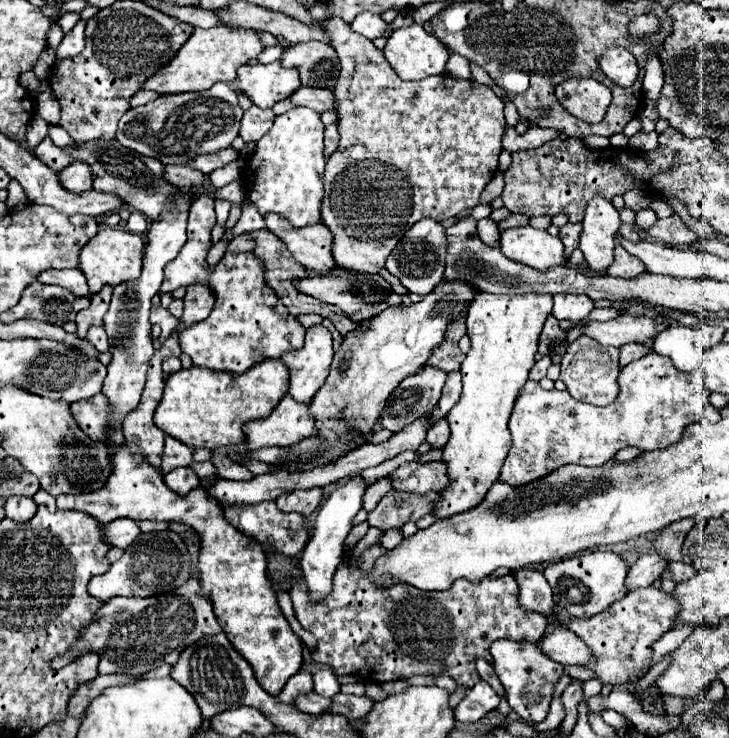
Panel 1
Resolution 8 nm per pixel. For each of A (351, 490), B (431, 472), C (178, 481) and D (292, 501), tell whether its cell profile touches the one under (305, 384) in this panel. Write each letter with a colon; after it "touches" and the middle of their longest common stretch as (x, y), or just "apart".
A: apart
B: apart
C: apart
D: apart

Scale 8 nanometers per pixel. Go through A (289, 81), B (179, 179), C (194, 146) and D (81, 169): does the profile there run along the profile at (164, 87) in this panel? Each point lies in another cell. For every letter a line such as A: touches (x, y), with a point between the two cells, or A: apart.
A: touches (236, 72)
B: apart
C: touches (197, 91)
D: apart

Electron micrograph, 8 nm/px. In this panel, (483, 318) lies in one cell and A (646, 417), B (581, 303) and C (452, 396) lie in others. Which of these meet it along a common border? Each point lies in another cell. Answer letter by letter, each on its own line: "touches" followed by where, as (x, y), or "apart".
A: touches (509, 429)
B: touches (552, 305)
C: touches (459, 395)

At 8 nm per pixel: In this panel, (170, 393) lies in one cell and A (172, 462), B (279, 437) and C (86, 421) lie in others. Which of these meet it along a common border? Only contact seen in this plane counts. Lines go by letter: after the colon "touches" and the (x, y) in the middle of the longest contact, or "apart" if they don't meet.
A: touches (180, 441)
B: touches (260, 417)
C: apart

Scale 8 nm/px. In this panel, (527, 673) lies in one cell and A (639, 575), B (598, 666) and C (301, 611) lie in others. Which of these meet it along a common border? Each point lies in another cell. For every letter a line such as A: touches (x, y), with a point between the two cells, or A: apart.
A: apart
B: apart
C: touches (507, 639)

